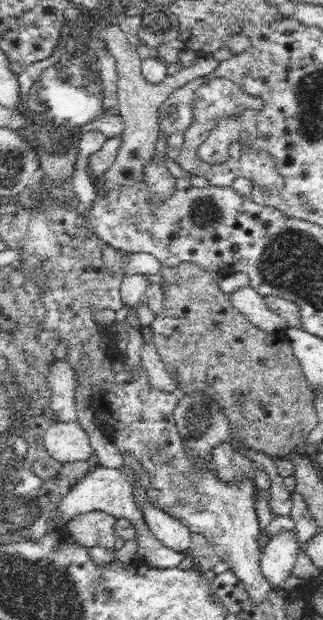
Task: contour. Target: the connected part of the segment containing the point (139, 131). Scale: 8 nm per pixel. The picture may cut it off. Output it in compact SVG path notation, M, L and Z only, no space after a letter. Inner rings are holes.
M118 23L105 27L102 31L106 47L116 61L117 82L117 106L124 122L121 132L122 142L112 166L103 174L106 191L113 191L122 185L129 185L138 181L144 181L144 167L154 158L156 139L158 138L159 122L158 109L160 105L175 91L184 87L191 80L204 79L220 63L211 54L199 55L198 60L190 67L182 67L180 71L164 78L161 84L150 84L144 78L141 67L141 56L137 53L129 38L123 33Z

